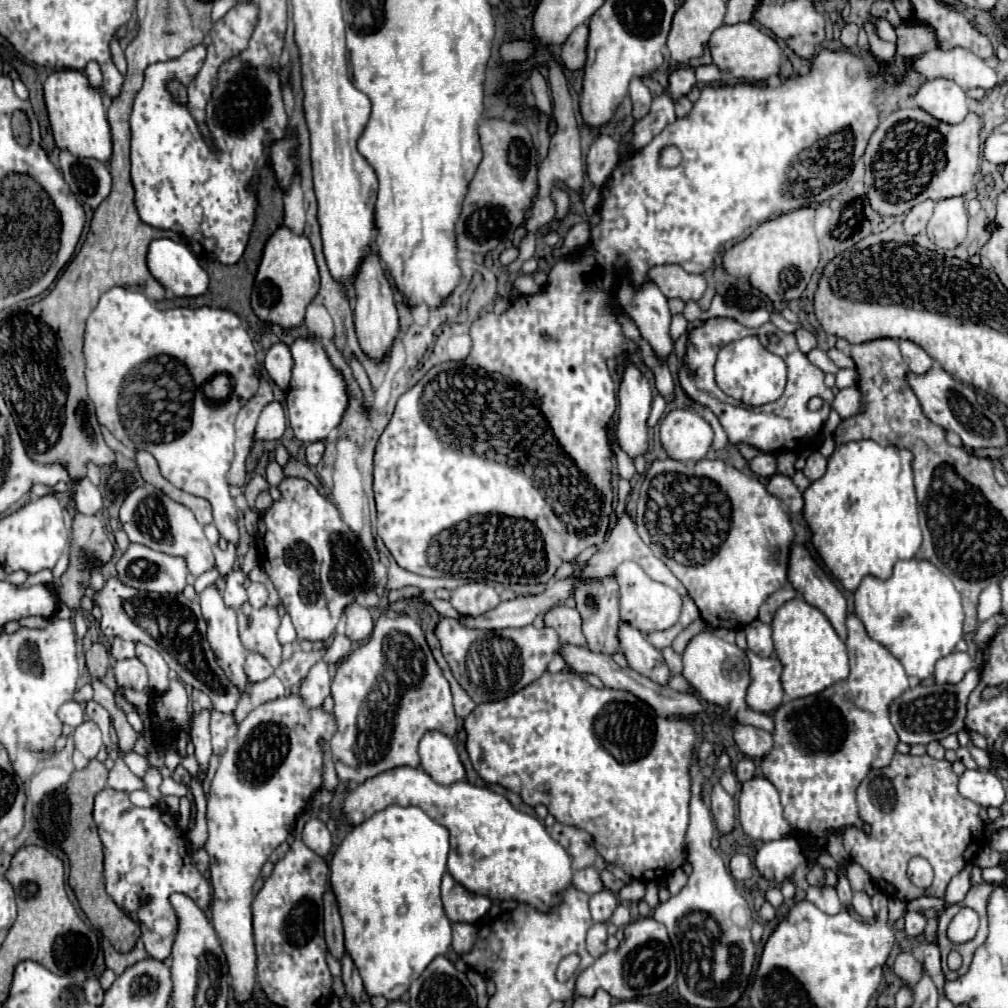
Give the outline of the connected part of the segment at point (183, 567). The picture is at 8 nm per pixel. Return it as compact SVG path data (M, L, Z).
M131 544L117 562L119 578L139 590L179 594L187 580L187 562L181 556L167 556L143 544Z

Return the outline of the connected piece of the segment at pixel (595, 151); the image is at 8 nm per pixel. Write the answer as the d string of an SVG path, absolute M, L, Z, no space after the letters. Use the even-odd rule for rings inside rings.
M599 136L587 154L587 176L593 186L603 186L611 170L619 162L619 144L609 136Z

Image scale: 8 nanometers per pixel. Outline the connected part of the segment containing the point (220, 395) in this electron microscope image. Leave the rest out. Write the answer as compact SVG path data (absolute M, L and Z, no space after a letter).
M219 374L219 376L211 378L211 380L205 384L205 394L207 394L209 398L213 398L213 400L223 400L223 398L227 398L229 388L231 388L229 376L227 376L227 374Z

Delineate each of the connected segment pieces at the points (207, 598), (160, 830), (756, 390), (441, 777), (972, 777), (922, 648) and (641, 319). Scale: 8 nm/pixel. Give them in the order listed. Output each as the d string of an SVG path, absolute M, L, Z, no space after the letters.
M217 584L207 586L199 594L199 604L201 604L201 610L203 610L203 618L207 622L207 638L209 638L209 644L213 648L213 652L215 652L217 662L225 670L229 680L243 692L249 684L247 678L245 678L245 672L243 672L247 650L243 648L243 644L239 640L239 634L237 634L237 614L235 614L233 608L227 608L227 604L223 604L223 596L221 596L221 590L219 590Z
M105 788L103 792L97 794L95 798L95 812L93 818L99 828L99 836L103 842L103 852L105 852L105 888L113 901L125 910L127 916L131 916L135 922L139 920L141 926L141 940L145 944L145 950L151 958L155 960L167 960L171 954L171 946L175 942L175 932L179 928L179 920L175 910L171 908L169 896L173 892L181 892L185 896L193 896L195 904L203 908L203 912L209 908L211 902L211 888L205 876L195 868L191 860L191 852L187 850L187 840L185 840L185 830L179 828L177 820L171 818L167 812L161 808L139 808L129 802L127 792L119 792L113 788Z
M756 336L745 337L723 347L718 353L714 373L717 386L727 396L747 406L763 406L775 402L783 394L785 380L787 380L785 362L775 354L767 352Z
M427 732L419 742L421 768L437 784L455 784L465 780L465 768L453 740L441 732Z
M965 770L959 778L959 792L983 808L1005 802L1005 788L993 772Z
M919 558L899 560L893 568L893 576L887 580L879 580L875 576L865 576L855 592L855 614L865 624L867 634L883 644L905 668L907 676L915 676L925 680L933 674L935 662L955 650L955 644L963 638L963 604L959 590L953 582L935 568L935 564Z
M625 280L617 290L619 304L631 316L641 336L651 344L653 354L667 362L673 352L673 340L669 338L671 310L667 306L667 298L661 294L657 284L647 282L641 288L631 288Z

